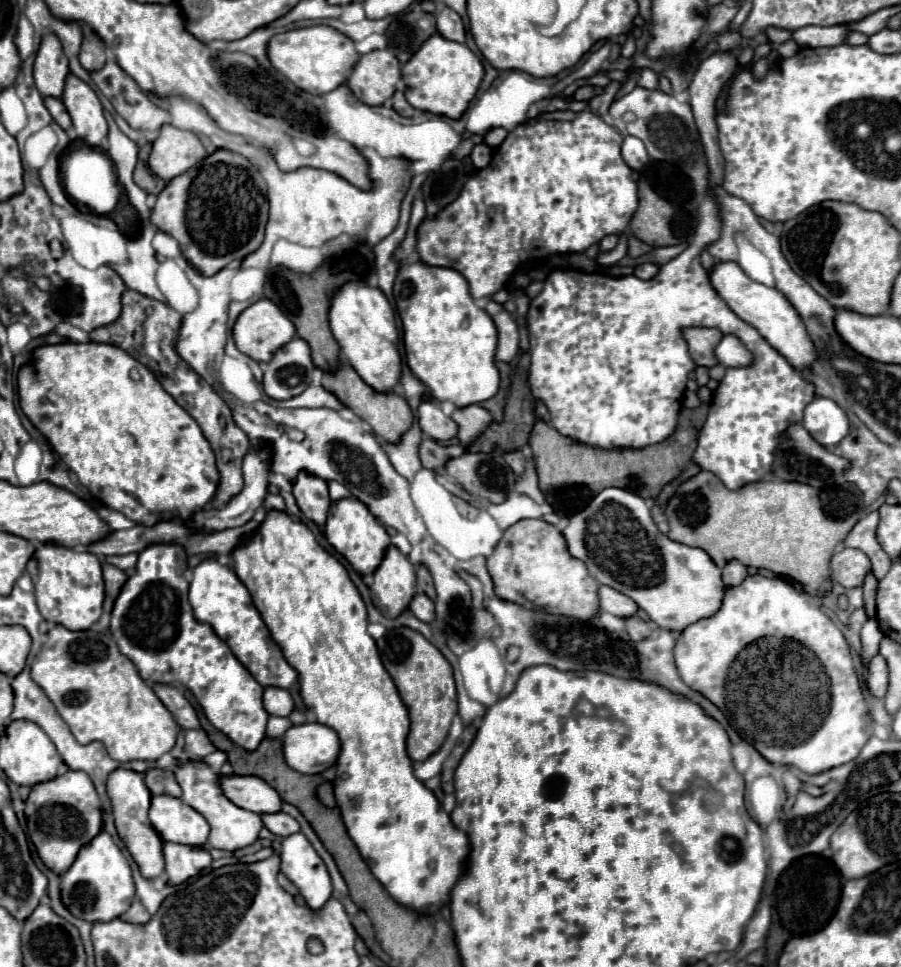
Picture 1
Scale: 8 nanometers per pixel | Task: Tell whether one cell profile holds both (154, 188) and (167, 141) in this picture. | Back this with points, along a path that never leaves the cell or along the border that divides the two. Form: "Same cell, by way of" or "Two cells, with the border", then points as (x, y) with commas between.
Two cells, with the border (153, 143), (148, 160), (149, 169), (167, 183)

